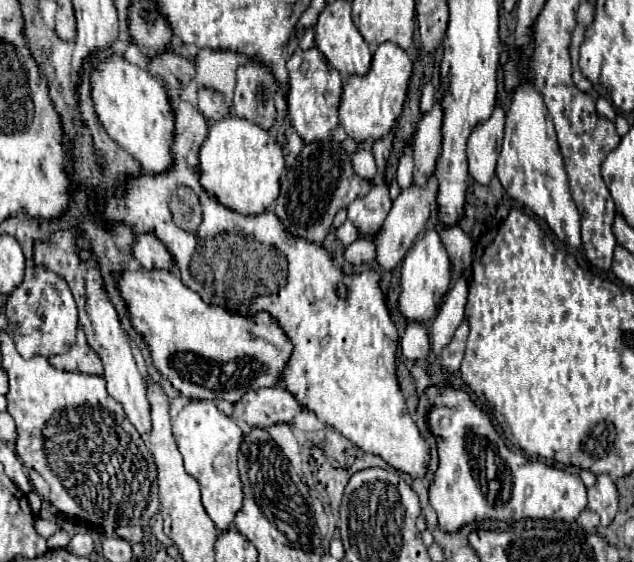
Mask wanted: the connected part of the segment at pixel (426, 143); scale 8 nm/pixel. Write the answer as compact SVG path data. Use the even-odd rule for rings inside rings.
M440 102L422 116L414 134L414 176L412 184L424 186L434 172L436 156L440 156Z

